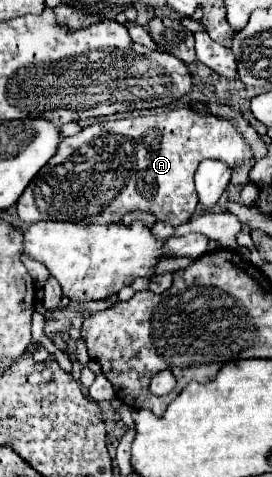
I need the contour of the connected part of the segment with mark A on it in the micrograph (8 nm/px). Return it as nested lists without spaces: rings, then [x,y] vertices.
[[[176,107],[176,109],[164,111],[164,113],[152,113],[152,115],[136,111],[136,115],[130,115],[130,117],[124,117],[124,119],[100,121],[100,123],[94,123],[90,127],[84,127],[80,133],[76,133],[72,137],[62,139],[62,145],[58,147],[58,153],[38,171],[34,181],[30,181],[30,185],[26,187],[22,197],[18,199],[18,203],[16,203],[18,217],[26,225],[38,223],[38,221],[70,221],[70,223],[76,223],[76,225],[92,225],[92,223],[120,223],[120,219],[130,211],[146,211],[146,213],[152,213],[156,217],[156,221],[164,221],[164,223],[176,227],[176,225],[182,225],[182,223],[190,221],[192,213],[196,211],[198,197],[196,197],[196,191],[194,191],[194,171],[200,165],[200,161],[204,161],[204,159],[218,159],[218,161],[226,163],[228,167],[234,167],[234,165],[242,165],[242,163],[252,161],[254,153],[252,153],[250,145],[246,143],[246,139],[242,137],[242,133],[238,131],[238,127],[232,119],[228,121],[228,119],[212,115],[212,113],[198,113],[192,107]]]

